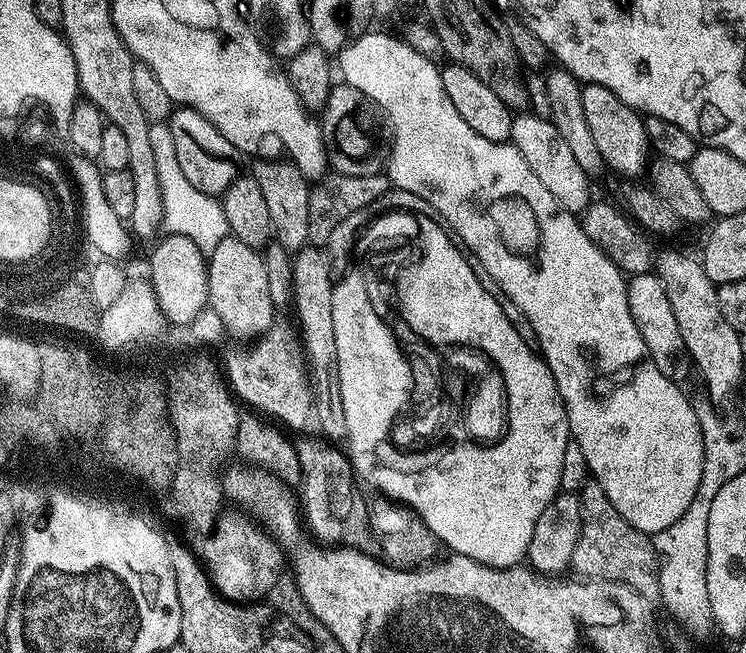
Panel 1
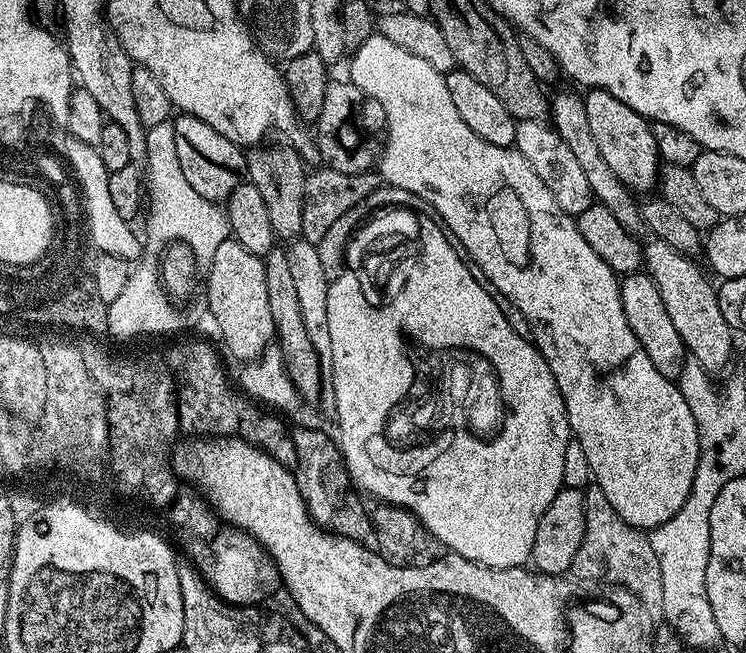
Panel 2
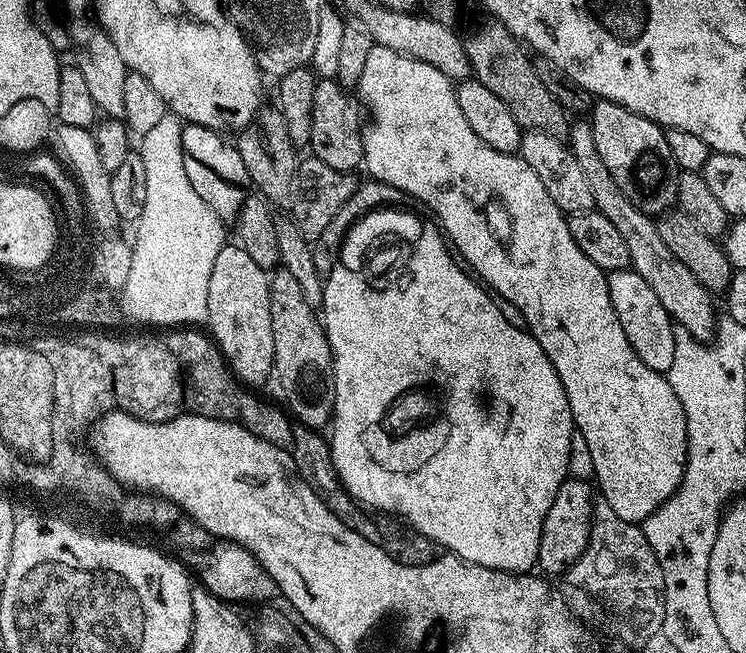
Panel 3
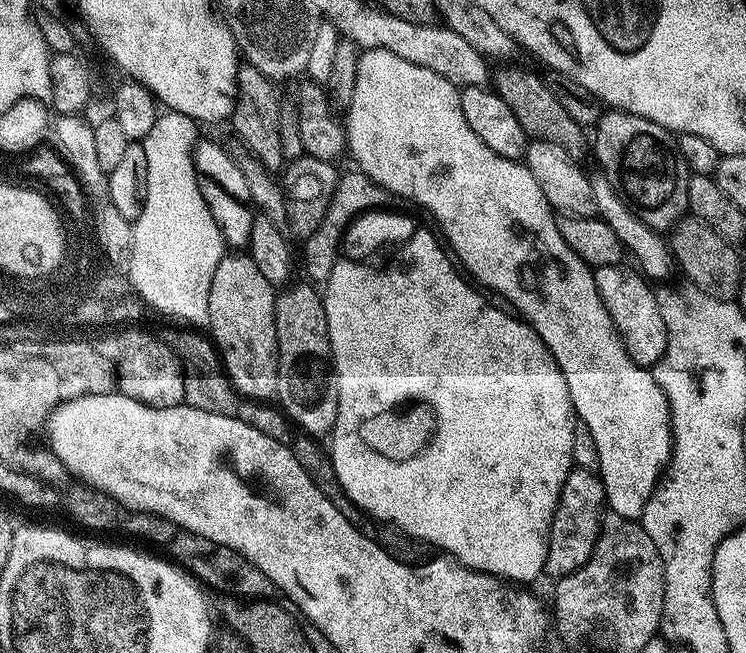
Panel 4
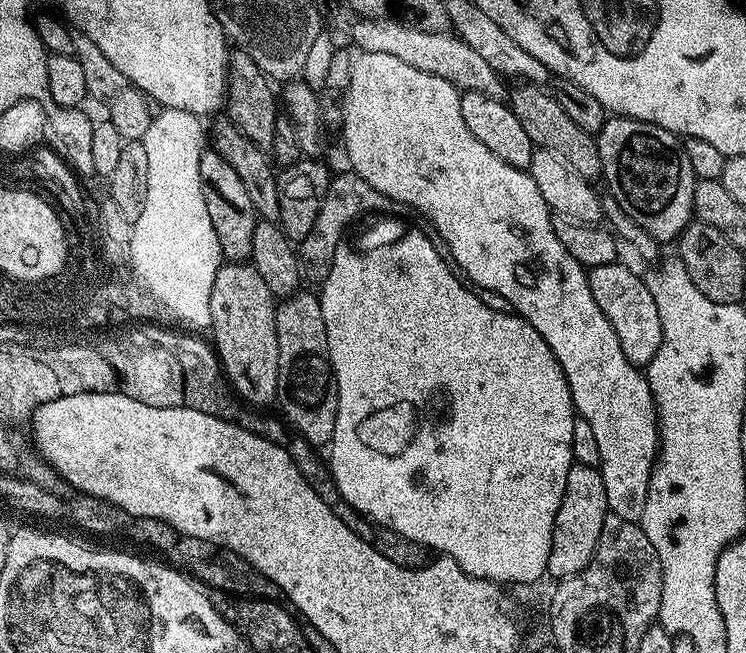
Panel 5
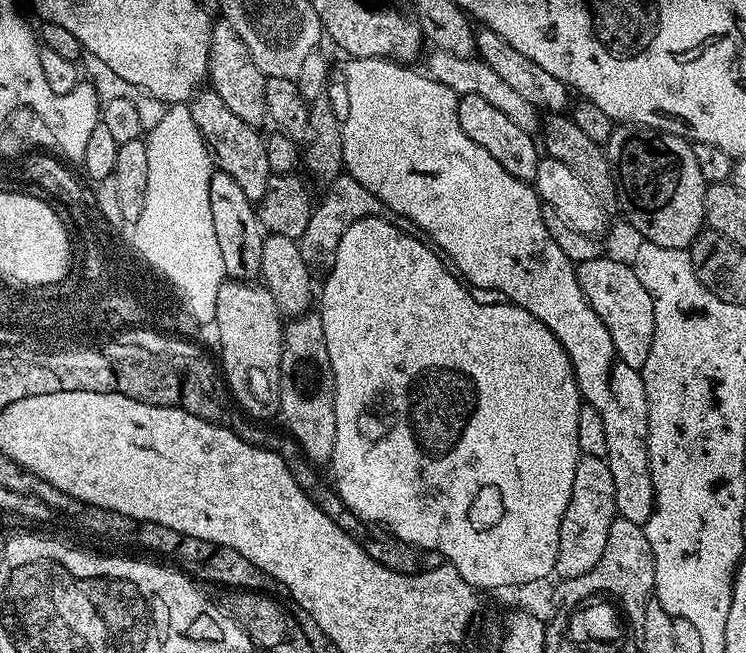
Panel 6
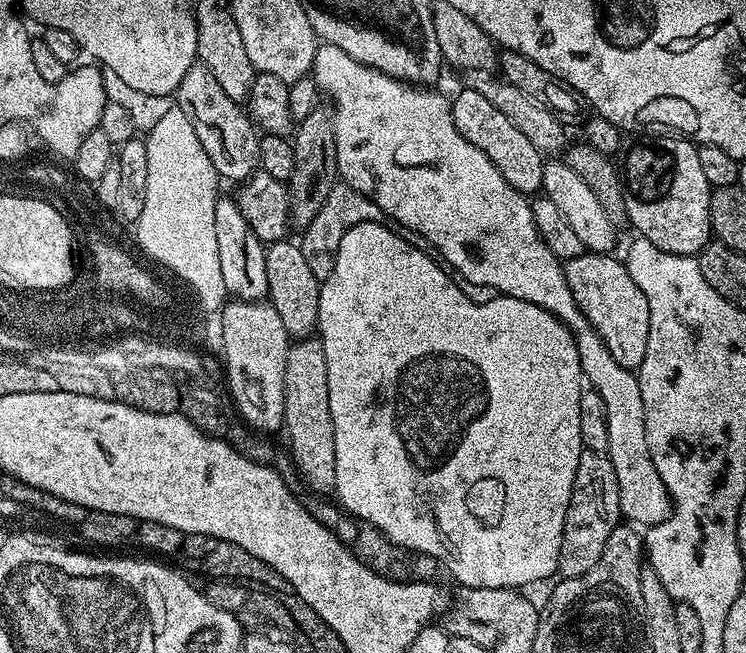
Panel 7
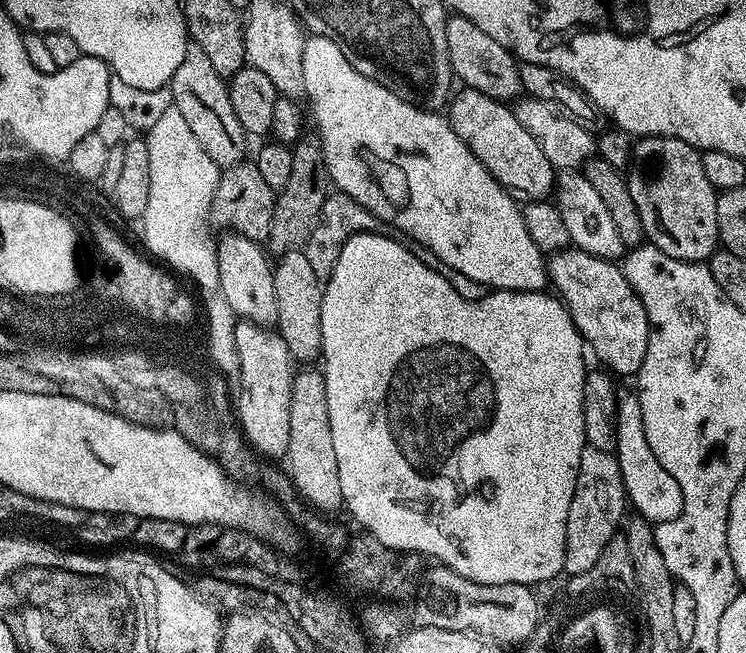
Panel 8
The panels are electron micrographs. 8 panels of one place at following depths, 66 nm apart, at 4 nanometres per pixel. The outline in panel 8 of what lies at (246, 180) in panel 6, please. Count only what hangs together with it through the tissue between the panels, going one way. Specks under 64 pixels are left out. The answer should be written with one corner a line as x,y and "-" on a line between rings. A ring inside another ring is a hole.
189,43
186,56
178,65
178,70
174,70
172,83
170,85
173,92
173,105
176,111
186,118
188,131
198,138
202,150
210,154
210,158
220,167
233,168
241,163
244,156
244,140
246,133
242,122
238,122
238,114
234,114
234,106
230,106
230,94
225,77
214,70
214,65
210,63
210,58
202,54
202,50
197,44

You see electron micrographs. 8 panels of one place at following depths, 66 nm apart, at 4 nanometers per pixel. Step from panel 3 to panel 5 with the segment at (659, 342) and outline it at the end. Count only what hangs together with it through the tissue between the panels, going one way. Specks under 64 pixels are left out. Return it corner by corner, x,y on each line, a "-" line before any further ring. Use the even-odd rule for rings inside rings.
623,262
594,266
587,273
590,294
594,294
598,310
614,326
614,334
622,342
622,354
634,367
643,369
658,354
658,346
662,346
662,318
658,318
658,306
654,306
654,294
650,294
645,277
635,276

